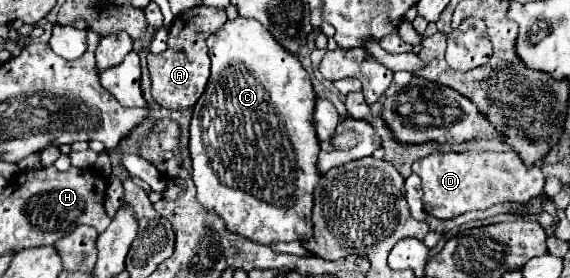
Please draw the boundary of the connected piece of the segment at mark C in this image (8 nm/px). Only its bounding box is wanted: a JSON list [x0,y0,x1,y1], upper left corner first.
[189,16,319,246]

